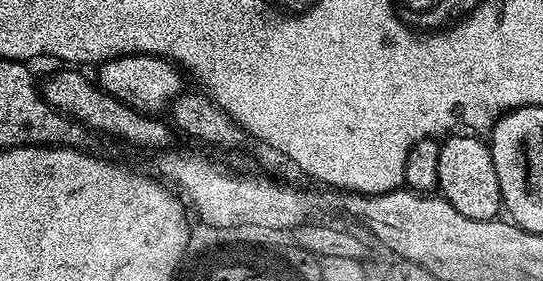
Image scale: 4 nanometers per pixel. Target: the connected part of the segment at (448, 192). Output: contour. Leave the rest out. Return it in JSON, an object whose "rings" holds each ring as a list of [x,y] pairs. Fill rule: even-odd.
{"rings":[[[451,133],[440,142],[437,177],[442,198],[448,199],[461,213],[474,219],[493,219],[503,207],[497,169],[493,169],[491,148],[478,134]]]}

